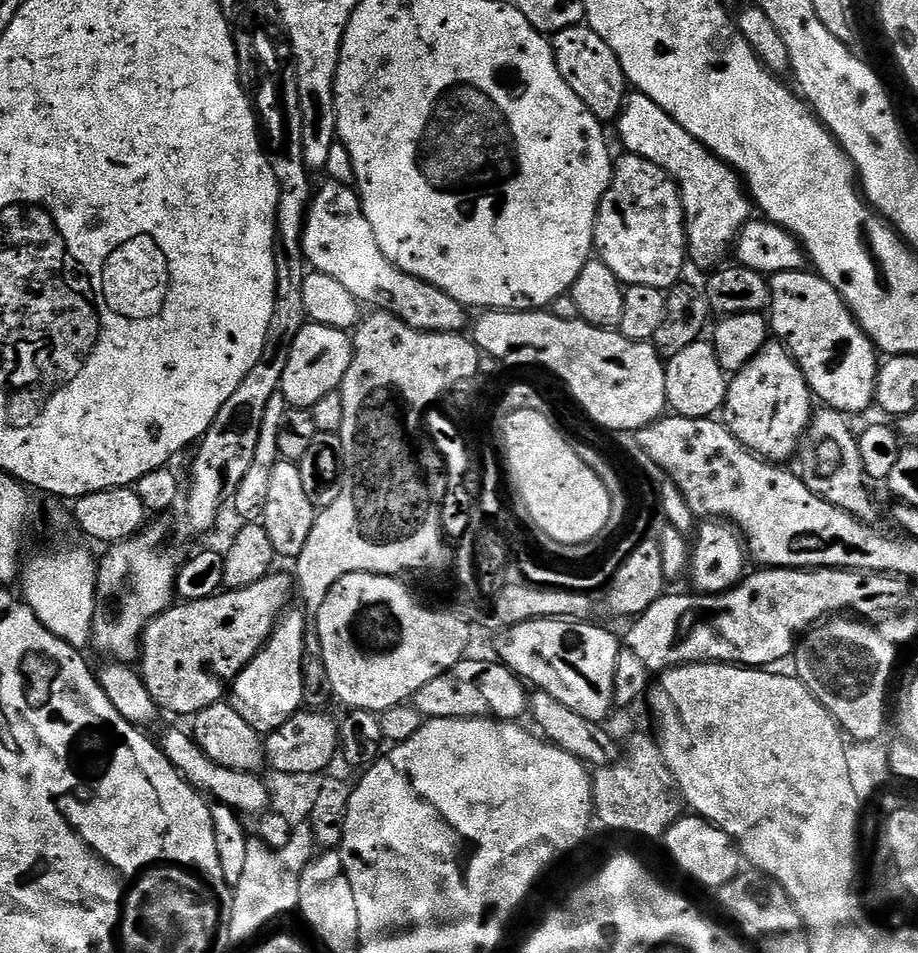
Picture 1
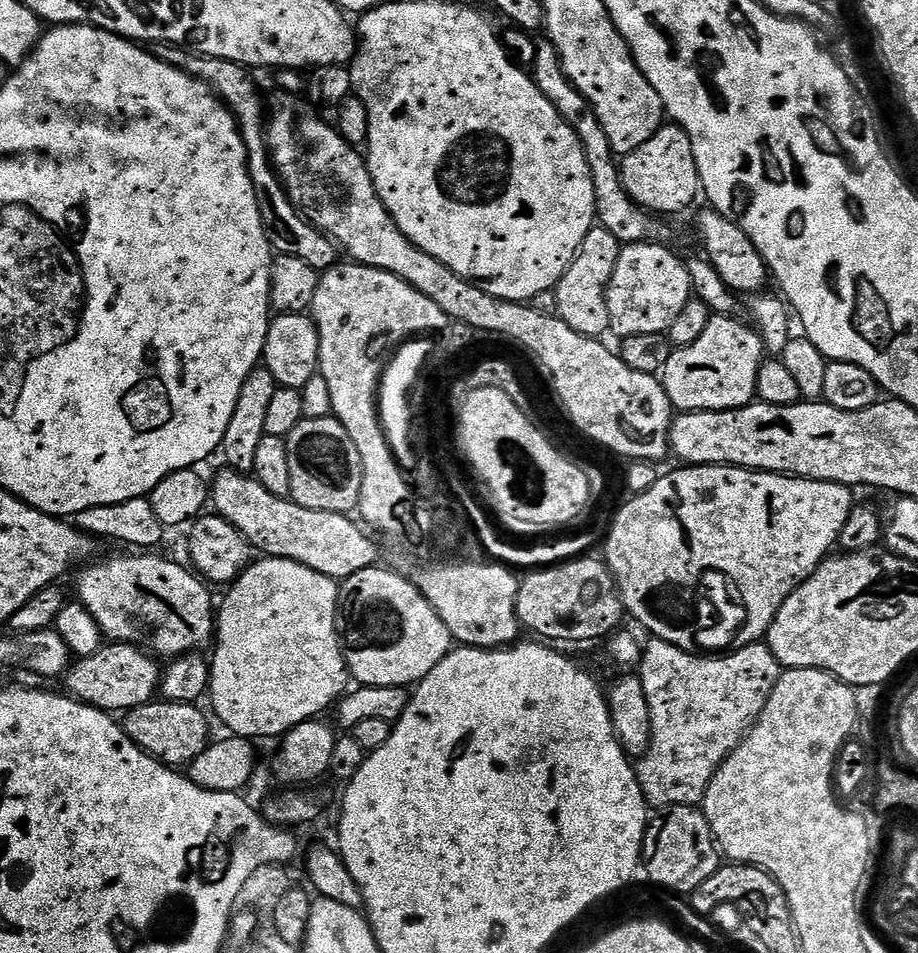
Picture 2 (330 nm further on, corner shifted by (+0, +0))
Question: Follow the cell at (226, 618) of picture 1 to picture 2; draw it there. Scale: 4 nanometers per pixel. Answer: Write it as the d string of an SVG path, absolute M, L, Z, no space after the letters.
M108 642L92 656L77 659L69 667L66 673L69 688L67 691L81 704L101 708L109 714L127 714L138 706L153 703L162 675L161 665L155 663L159 664L149 653L135 644Z

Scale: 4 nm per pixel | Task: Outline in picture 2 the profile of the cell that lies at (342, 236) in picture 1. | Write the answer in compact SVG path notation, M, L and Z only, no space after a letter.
M160 44L155 49L154 55L162 62L172 64L175 68L181 68L186 74L190 74L208 85L235 113L236 122L244 134L244 145L248 151L248 169L252 175L254 190L260 203L262 222L273 249L281 256L302 258L302 262L310 262L310 266L314 266L318 270L327 270L337 263L337 245L324 233L313 228L288 201L288 194L284 191L284 185L281 184L280 177L276 175L276 169L270 159L269 149L266 147L265 141L263 144L259 134L256 133L256 123L259 122L260 115L263 112L265 115L266 112L266 100L260 97L260 92L256 89L256 80L252 77L255 75L238 62L230 62L226 58L193 54L191 51L171 44Z

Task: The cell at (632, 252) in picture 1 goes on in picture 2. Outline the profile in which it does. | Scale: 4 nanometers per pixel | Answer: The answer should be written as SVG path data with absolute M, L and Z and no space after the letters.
M665 122L660 125L660 129L656 131L654 135L651 136L646 142L642 142L642 146L638 146L638 150L634 150L629 156L623 157L619 161L620 165L620 182L624 185L626 194L635 202L639 204L641 208L653 213L653 214L663 214L665 217L672 218L675 212L684 212L692 203L696 200L696 195L699 197L701 195L702 189L700 186L700 175L698 174L698 162L694 162L694 146L690 146L690 138L686 134L686 130L682 130L676 124L671 122Z

